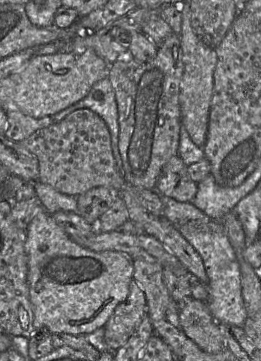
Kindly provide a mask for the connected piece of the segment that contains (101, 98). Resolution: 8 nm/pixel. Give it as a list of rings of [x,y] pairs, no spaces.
[[[108,77],[96,82],[89,94],[82,100],[52,115],[53,122],[59,122],[71,112],[88,108],[98,114],[107,124],[111,136],[112,153],[118,169],[122,169],[122,159],[119,152],[118,109],[115,92]]]

